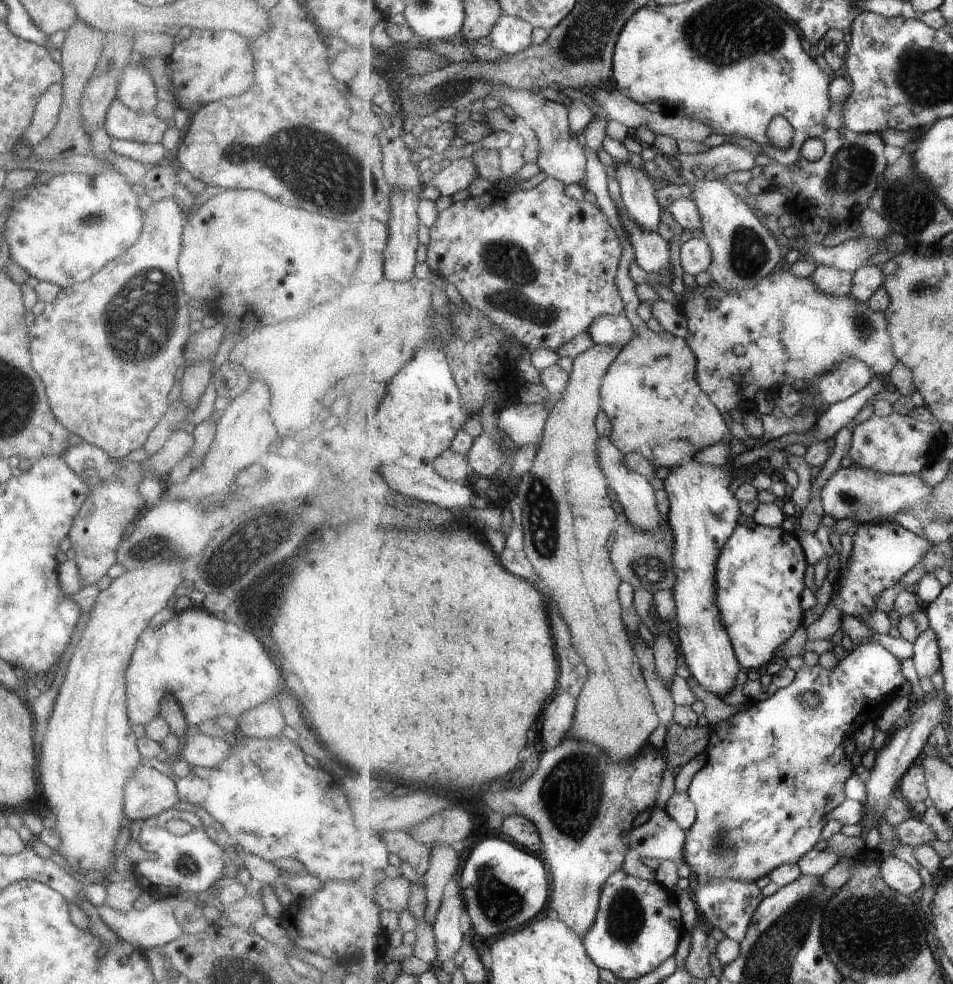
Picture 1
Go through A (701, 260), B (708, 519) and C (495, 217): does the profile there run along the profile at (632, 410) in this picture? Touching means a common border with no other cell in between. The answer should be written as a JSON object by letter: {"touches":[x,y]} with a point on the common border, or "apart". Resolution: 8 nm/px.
{"A":"apart","B":{"touches":[681,463]},"C":{"touches":[623,300]}}

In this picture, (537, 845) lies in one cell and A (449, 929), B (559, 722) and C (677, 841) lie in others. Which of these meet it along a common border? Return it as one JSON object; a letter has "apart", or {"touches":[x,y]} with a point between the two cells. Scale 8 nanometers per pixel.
{"A":"apart","B":"apart","C":"apart"}

